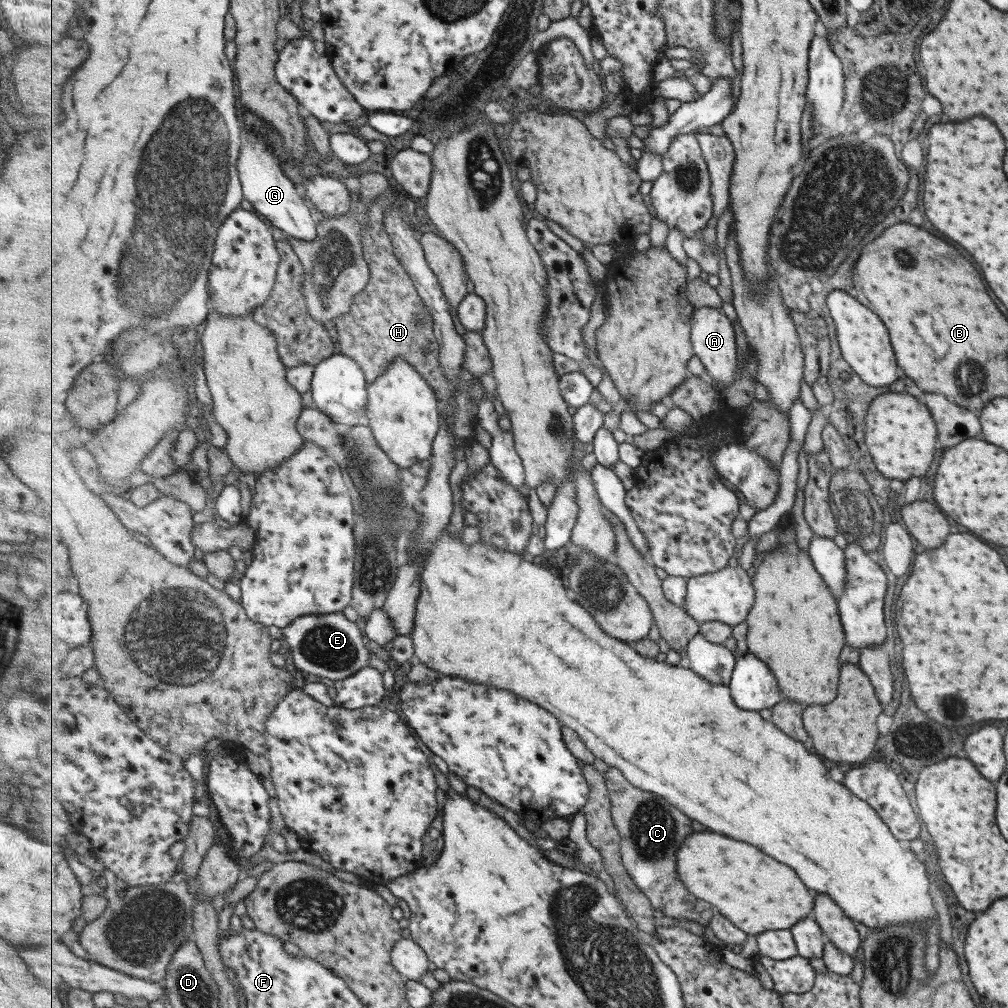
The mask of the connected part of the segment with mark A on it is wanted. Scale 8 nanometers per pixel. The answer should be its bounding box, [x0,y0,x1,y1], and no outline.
[692,307,738,390]

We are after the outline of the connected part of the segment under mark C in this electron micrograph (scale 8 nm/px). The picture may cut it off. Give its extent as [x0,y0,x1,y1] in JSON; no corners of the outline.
[605,767,715,927]

